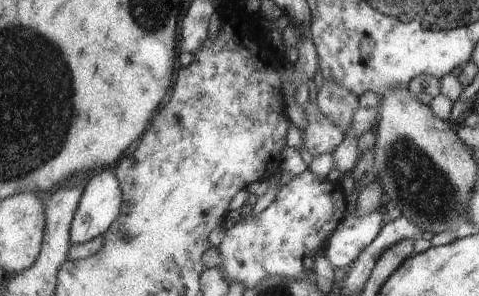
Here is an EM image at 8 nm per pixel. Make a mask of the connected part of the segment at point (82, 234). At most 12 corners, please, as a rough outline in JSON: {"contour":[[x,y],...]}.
{"contour":[[116,167],[88,179],[68,261],[96,255],[124,211]]}

